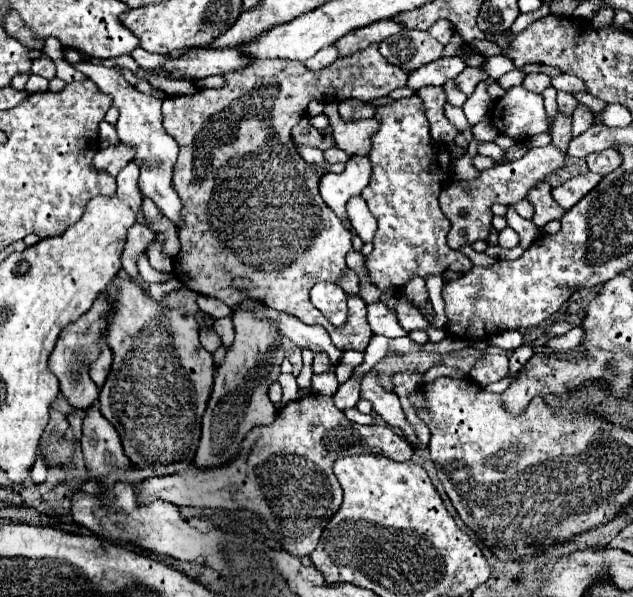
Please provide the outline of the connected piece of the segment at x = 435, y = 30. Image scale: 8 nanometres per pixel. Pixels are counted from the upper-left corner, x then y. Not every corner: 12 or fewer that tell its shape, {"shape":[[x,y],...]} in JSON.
{"shape":[[444,20],[430,28],[438,42],[448,44],[452,38],[452,26]]}

